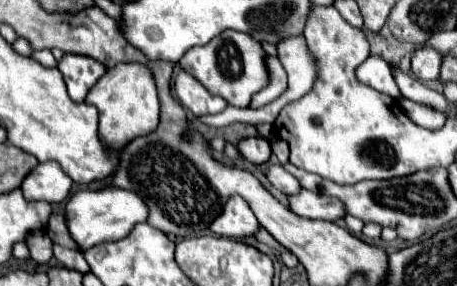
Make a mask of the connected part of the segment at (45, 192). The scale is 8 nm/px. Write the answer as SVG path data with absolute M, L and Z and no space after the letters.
M47 161L31 169L31 173L21 183L21 191L25 199L57 203L69 195L71 185L73 181L63 173L59 163Z

